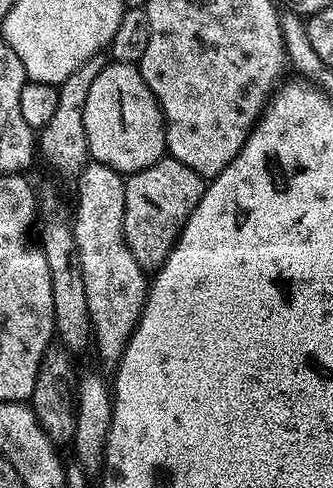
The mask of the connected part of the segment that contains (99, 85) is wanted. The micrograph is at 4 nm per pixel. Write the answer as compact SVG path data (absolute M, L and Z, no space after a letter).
M109 61L108 66L98 72L86 96L84 123L91 161L106 164L120 174L137 174L165 157L164 114L139 65Z

